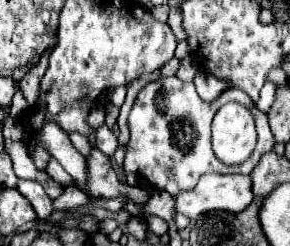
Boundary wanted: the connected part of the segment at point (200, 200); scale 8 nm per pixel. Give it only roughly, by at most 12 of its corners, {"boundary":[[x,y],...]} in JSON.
{"boundary":[[206,173],[176,197],[190,219],[208,211],[244,211],[250,175]]}

